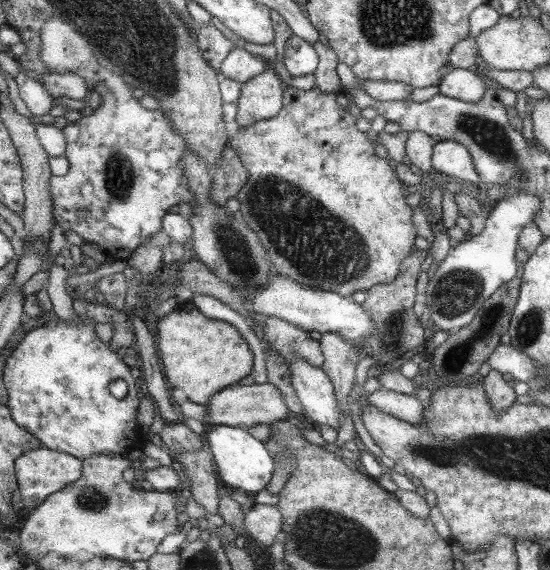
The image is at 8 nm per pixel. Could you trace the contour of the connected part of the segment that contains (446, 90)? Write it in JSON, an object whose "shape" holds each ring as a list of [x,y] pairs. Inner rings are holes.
{"shape":[[[453,68],[437,86],[441,95],[469,103],[477,103],[485,91],[474,69]]]}

